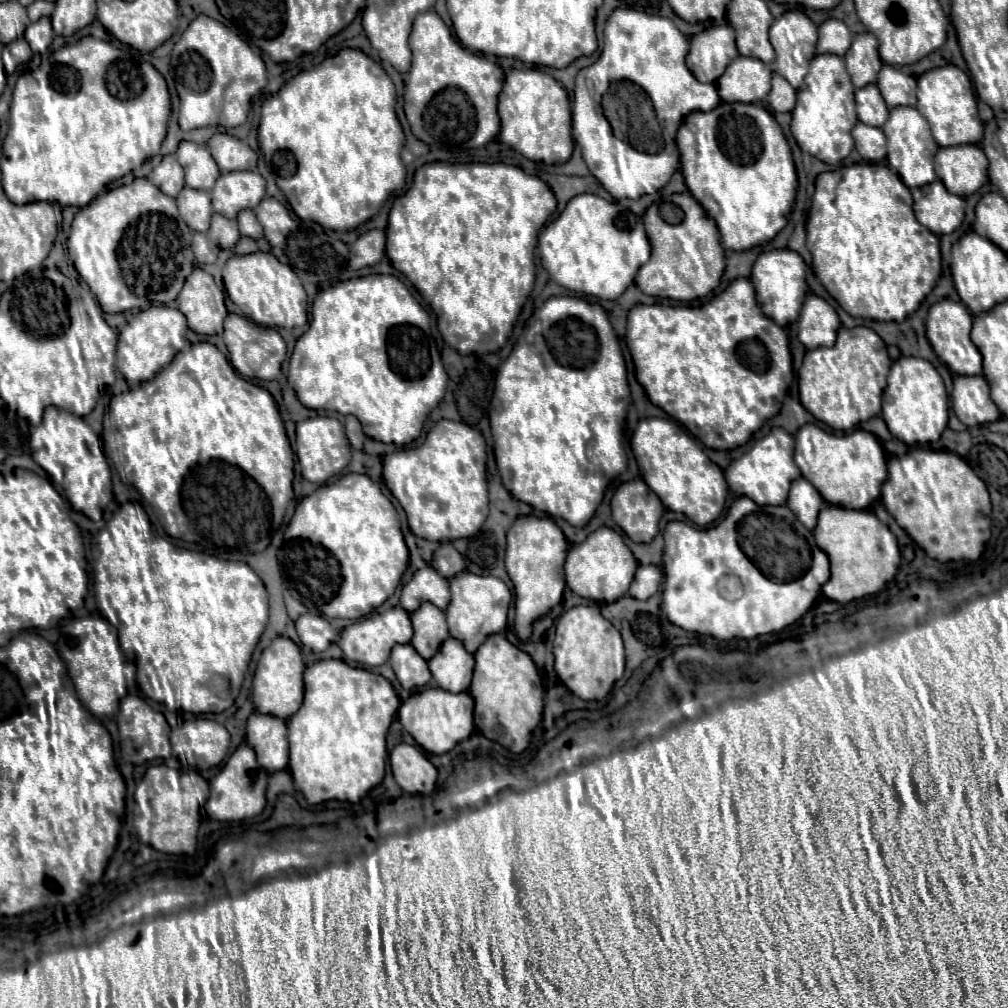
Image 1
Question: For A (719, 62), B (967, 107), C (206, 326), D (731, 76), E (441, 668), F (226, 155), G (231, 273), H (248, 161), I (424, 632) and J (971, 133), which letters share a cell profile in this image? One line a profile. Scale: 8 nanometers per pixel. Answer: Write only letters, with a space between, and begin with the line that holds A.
A
B J
C
D
E
F H
G
I

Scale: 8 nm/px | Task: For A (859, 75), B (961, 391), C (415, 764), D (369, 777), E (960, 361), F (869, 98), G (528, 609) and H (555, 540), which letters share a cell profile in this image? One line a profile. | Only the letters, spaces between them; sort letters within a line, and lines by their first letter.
A
B
C
D
E
F
G H

